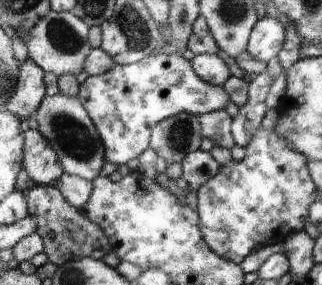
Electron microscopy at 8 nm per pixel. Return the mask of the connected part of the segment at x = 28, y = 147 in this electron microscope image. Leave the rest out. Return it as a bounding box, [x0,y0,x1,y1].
[23,128,65,186]

